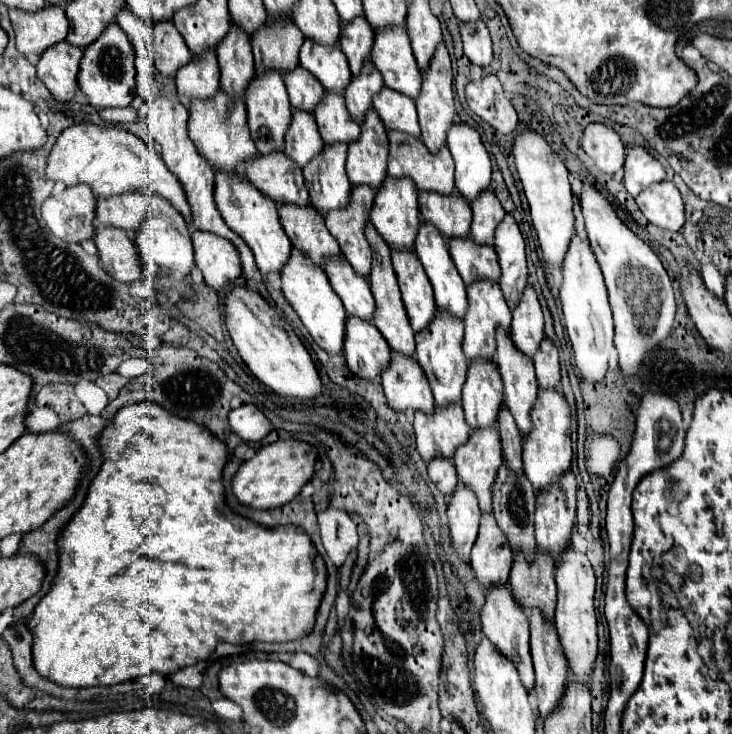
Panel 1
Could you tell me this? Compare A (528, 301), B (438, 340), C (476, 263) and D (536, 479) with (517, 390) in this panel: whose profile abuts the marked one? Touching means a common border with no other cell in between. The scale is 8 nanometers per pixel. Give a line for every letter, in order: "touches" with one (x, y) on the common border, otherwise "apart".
A: touches (516, 348)
B: apart
C: apart
D: touches (530, 412)

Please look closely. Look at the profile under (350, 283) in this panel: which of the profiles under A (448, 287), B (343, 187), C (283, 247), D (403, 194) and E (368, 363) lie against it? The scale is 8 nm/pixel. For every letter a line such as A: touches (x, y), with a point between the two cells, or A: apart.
A: apart
B: apart
C: apart
D: apart
E: touches (359, 318)

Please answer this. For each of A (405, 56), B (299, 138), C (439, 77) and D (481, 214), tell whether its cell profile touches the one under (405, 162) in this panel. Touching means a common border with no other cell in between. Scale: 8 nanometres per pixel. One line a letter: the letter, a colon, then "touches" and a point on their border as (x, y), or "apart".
A: apart
B: apart
C: touches (427, 147)
D: apart

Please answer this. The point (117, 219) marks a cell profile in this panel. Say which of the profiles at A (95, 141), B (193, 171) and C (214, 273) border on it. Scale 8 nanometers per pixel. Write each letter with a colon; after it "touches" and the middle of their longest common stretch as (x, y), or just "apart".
A: touches (119, 194)
B: apart
C: apart

